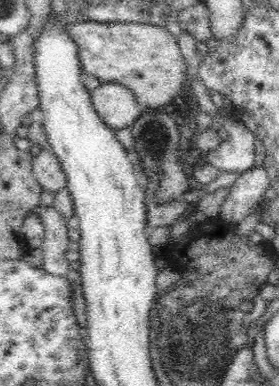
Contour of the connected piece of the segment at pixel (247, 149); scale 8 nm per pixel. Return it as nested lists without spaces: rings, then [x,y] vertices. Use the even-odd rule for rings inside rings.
[[[222,117],[222,129],[226,129],[229,137],[223,140],[218,149],[202,155],[205,162],[224,173],[244,174],[254,169],[256,161],[255,135],[239,120],[233,117]]]

